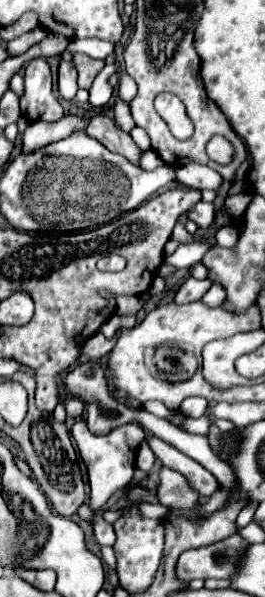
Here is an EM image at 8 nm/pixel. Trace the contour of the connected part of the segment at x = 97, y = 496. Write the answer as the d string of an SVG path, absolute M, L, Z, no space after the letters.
M78 419L72 427L72 435L76 439L80 457L86 463L90 477L90 509L98 511L118 489L126 489L134 479L134 461L140 443L146 439L146 433L138 423L122 425L110 431L108 435L92 435L86 427L86 421Z

